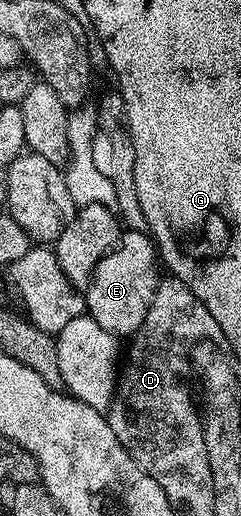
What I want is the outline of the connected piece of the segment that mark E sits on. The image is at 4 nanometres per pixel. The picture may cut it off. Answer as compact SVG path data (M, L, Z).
M125 230L116 246L103 255L86 288L86 311L102 329L117 337L131 337L146 321L146 313L154 301L158 282L156 244L144 231Z

